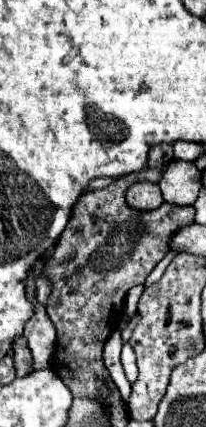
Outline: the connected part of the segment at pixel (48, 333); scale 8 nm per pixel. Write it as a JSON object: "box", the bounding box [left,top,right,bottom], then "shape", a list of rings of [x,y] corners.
{"box":[24,273,56,369],"shape":[[[32,273],[28,279],[28,297],[34,299],[36,313],[26,323],[24,337],[28,339],[28,347],[34,357],[34,369],[44,369],[52,363],[52,355],[54,355],[54,347],[56,347],[56,329],[54,329],[44,305],[40,305],[36,301],[36,287],[34,287]]]}

